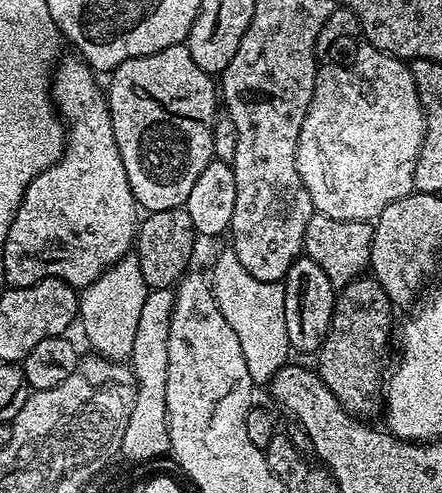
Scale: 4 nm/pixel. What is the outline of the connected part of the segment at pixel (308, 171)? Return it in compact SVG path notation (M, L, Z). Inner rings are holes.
M362 42L354 52L350 64L326 64L323 63L318 70L316 86L312 94L312 102L308 106L308 114L304 118L304 126L300 126L298 145L296 146L296 170L308 190L308 198L312 198L312 206L319 216L328 218L340 218L341 220L364 220L373 222L392 202L410 195L414 191L414 175L416 174L416 162L422 149L422 139L426 133L426 115L422 109L422 103L416 90L416 82L411 65L397 56L389 56L387 52L373 48L371 44Z

